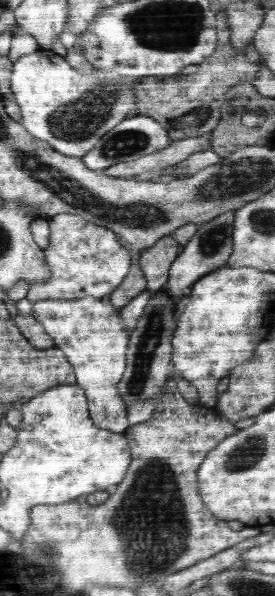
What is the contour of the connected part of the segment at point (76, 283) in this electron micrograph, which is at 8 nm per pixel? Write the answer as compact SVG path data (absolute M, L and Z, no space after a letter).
M60 214L49 219L50 244L44 249L46 264L50 268L50 280L46 284L35 283L28 291L26 299L35 303L44 298L77 299L85 297L103 298L121 286L131 267L131 252L119 243L119 238L111 230L91 224L74 214Z

